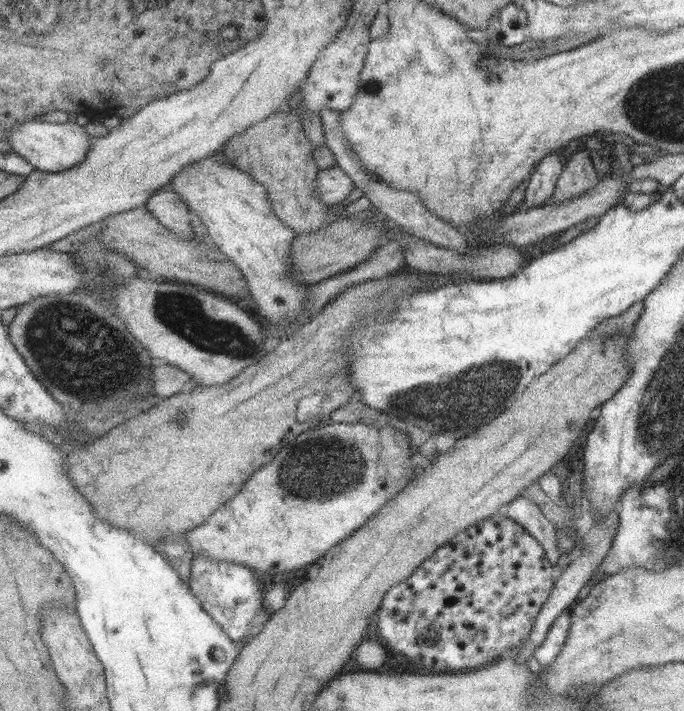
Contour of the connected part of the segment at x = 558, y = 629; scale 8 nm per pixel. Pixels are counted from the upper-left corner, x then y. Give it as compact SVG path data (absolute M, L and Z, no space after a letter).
M568 611L559 614L559 616L553 620L553 624L549 626L543 642L533 650L532 656L539 664L545 667L557 657L557 653L559 653L561 647L563 647L565 637L567 637L570 624L571 618Z

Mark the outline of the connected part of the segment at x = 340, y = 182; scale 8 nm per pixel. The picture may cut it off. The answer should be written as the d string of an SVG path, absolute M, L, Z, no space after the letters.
M337 166L318 170L315 178L315 197L327 205L341 202L354 189L352 180Z

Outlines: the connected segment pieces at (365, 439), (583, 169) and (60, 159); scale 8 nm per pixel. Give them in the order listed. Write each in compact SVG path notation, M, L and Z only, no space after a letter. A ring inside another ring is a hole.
M363 421L354 423L322 423L309 428L295 437L293 444L285 444L277 456L263 468L259 468L241 488L237 496L227 500L205 520L204 524L190 528L184 535L189 542L188 552L192 556L205 556L211 562L233 562L239 566L259 570L263 574L291 572L315 561L325 561L330 556L331 546L337 546L341 538L347 538L353 530L357 531L363 524L379 511L385 502L396 497L416 476L419 468L411 464L411 456L416 446L409 441L407 433L391 425L369 425ZM371 462L371 488L363 484L363 468L369 468Z
M584 148L581 151L575 151L575 154L567 158L567 164L563 166L561 176L557 178L551 197L545 199L540 206L555 205L571 199L595 185L597 178L589 156L589 150Z
M32 119L7 130L7 143L13 149L13 153L23 157L34 169L45 172L61 172L79 164L85 158L91 140L93 137L85 131L85 128L71 122L51 124L45 121L35 122Z

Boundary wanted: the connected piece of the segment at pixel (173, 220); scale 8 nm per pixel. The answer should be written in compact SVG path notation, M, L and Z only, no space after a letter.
M168 185L159 188L155 194L151 194L145 200L143 207L159 221L161 226L171 230L179 238L185 238L185 240L198 238L189 223L193 215L190 214L187 205L183 203L179 195L171 191Z

